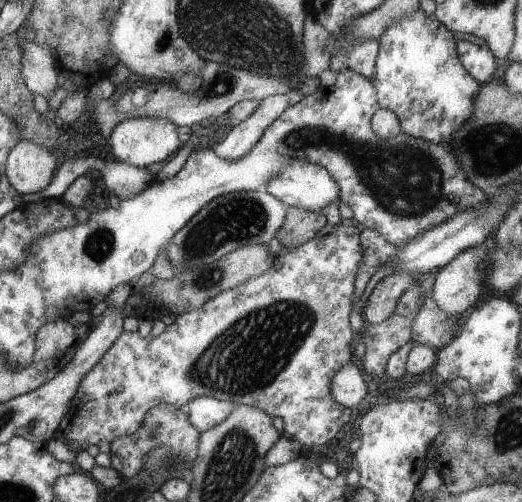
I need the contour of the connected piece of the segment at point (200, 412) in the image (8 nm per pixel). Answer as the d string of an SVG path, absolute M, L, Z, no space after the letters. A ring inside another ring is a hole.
M199 396L186 407L190 422L200 432L209 431L217 424L224 423L236 408L237 405L231 402L216 400L211 396Z

